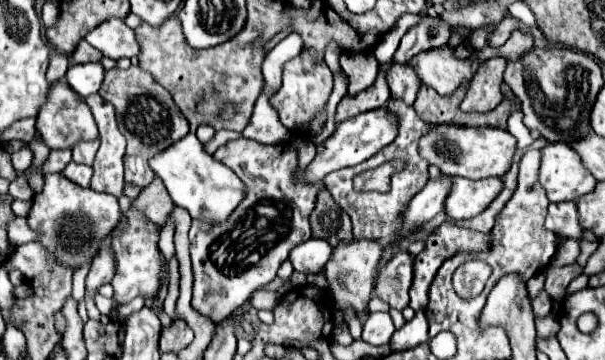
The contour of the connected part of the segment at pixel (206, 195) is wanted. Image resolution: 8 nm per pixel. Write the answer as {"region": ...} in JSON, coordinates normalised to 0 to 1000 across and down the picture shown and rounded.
{"region":[[[319,367],[256,428],[246,444],[246,461],[256,489],[269,500],[286,561],[299,578],[309,578],[316,606],[329,606],[339,617],[369,617],[388,583],[395,556],[402,556],[402,506],[388,489],[382,467],[342,428],[339,406],[326,389]]]}

